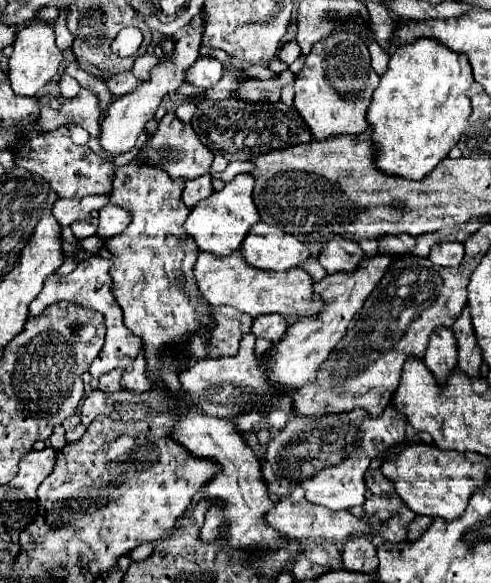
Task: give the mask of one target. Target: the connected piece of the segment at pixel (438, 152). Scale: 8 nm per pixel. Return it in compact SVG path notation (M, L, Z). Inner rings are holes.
M430 37L398 47L390 55L388 71L382 75L378 91L368 107L372 141L378 147L376 165L384 173L422 179L460 141L470 117L468 87L474 83L472 67L464 53L456 53Z

